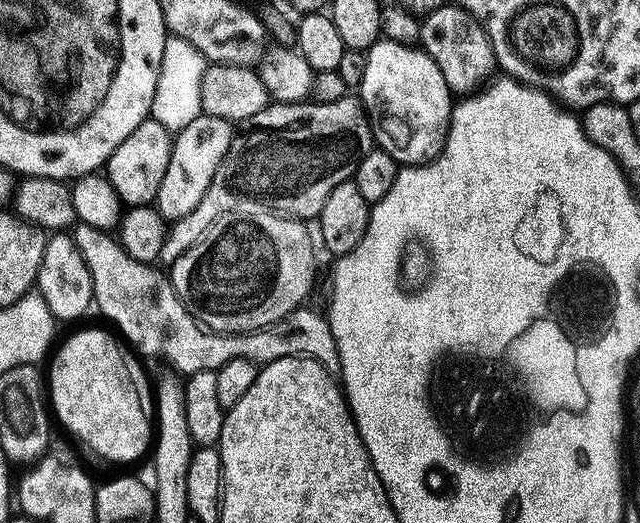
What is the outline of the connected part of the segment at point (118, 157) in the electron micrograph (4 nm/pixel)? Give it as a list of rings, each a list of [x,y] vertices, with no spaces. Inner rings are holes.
[[[152,117],[144,119],[111,153],[107,164],[107,178],[113,186],[122,204],[132,207],[144,207],[152,204],[159,193],[159,185],[163,185],[163,177],[167,173],[167,161],[171,161],[171,149],[173,148],[174,136],[163,125],[159,125]]]

